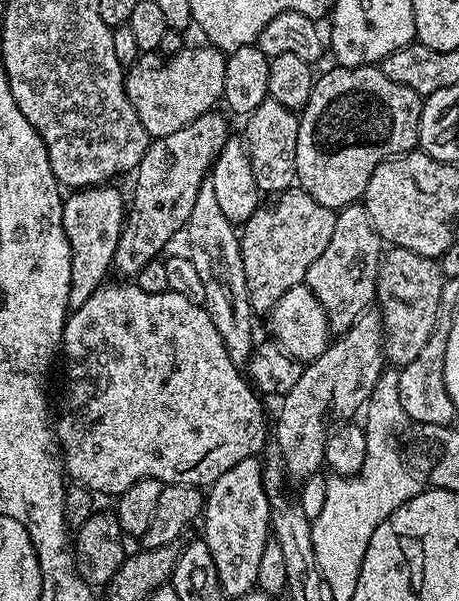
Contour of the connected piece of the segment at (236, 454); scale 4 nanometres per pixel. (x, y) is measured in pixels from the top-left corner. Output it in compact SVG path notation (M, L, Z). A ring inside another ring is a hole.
M111 281L99 286L96 292L92 292L92 296L88 296L88 300L84 300L84 304L73 307L66 319L66 326L62 329L60 354L63 359L66 357L66 374L70 379L67 380L66 391L62 394L62 407L56 410L52 425L65 473L69 477L71 474L70 478L75 483L86 486L98 496L120 495L132 488L136 480L145 478L155 478L167 486L184 484L208 488L217 478L224 476L224 472L228 472L232 464L240 464L240 460L263 453L262 445L266 438L268 442L268 422L266 426L266 414L262 411L263 399L244 377L243 371L236 364L232 364L228 348L224 348L224 340L220 340L220 332L216 332L216 324L212 324L212 316L208 316L205 306L190 302L171 290L144 292L144 288L140 288L133 281L118 281L122 282Z

